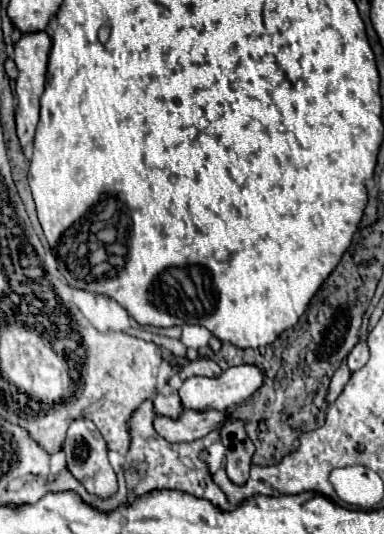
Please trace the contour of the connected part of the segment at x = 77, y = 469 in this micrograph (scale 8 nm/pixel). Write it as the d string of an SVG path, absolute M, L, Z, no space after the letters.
M78 418L70 424L68 436L64 442L64 452L66 452L66 460L68 460L68 470L86 488L86 492L96 494L98 498L110 498L116 494L118 482L116 482L116 474L108 462L106 440L102 438L100 430L90 420Z

